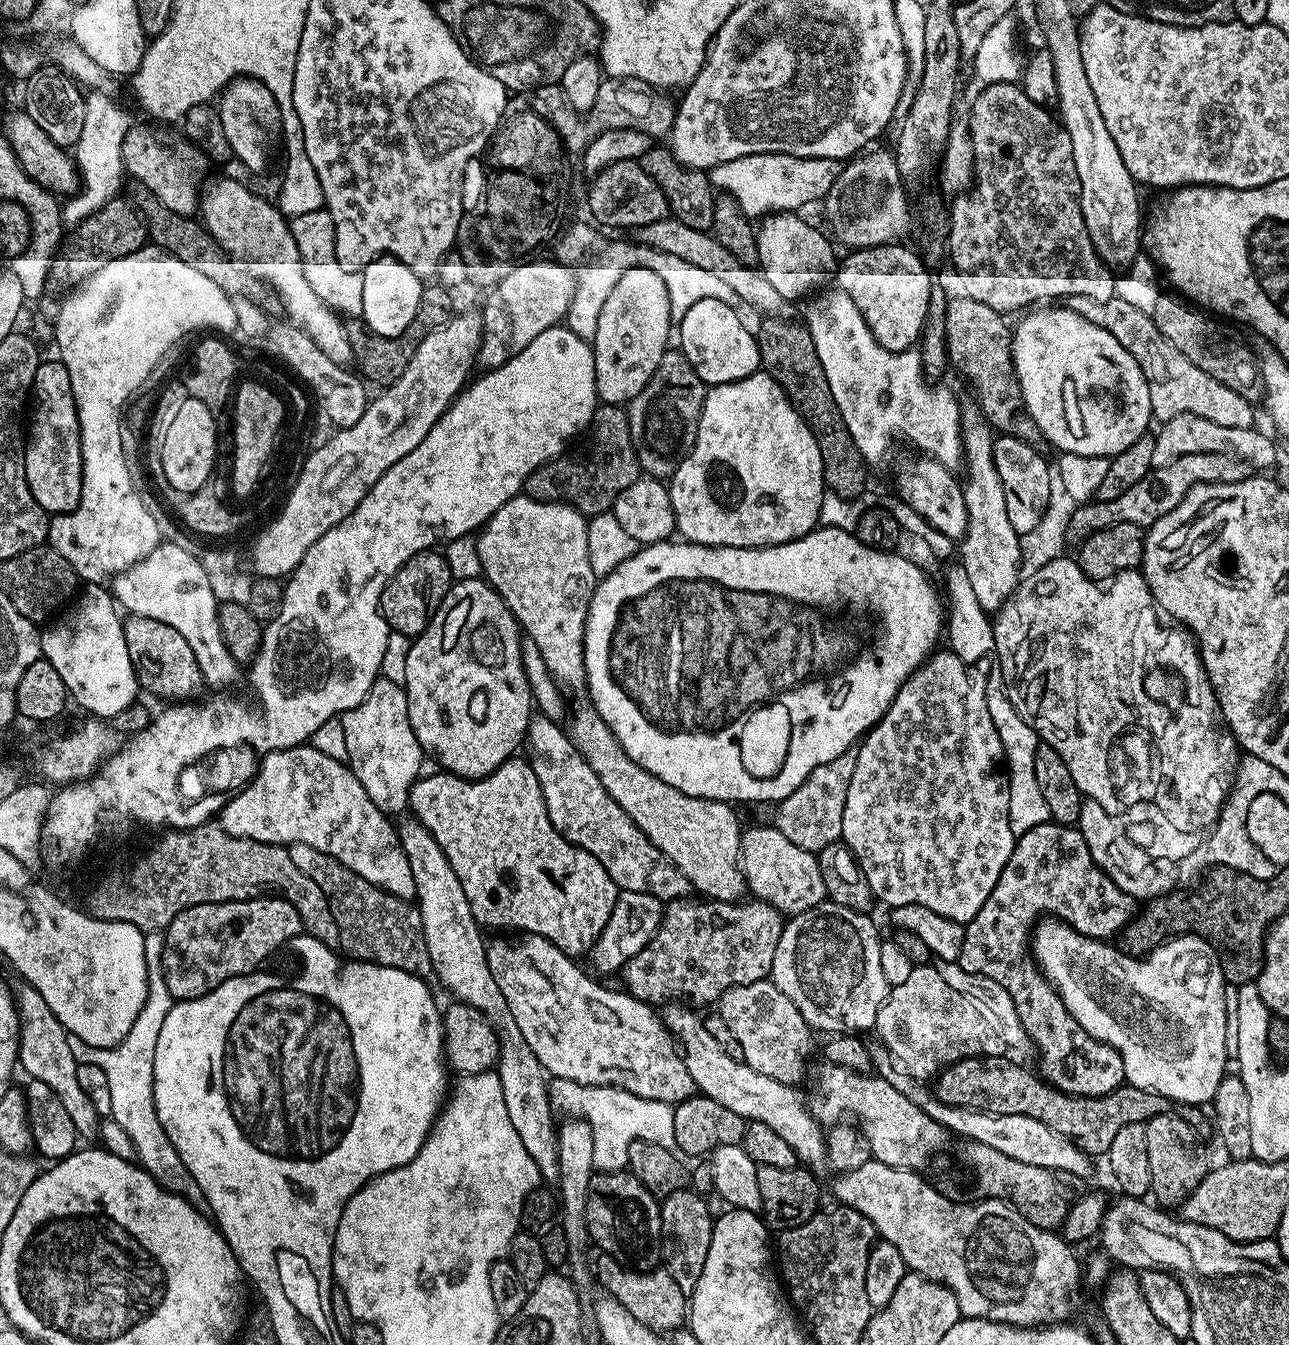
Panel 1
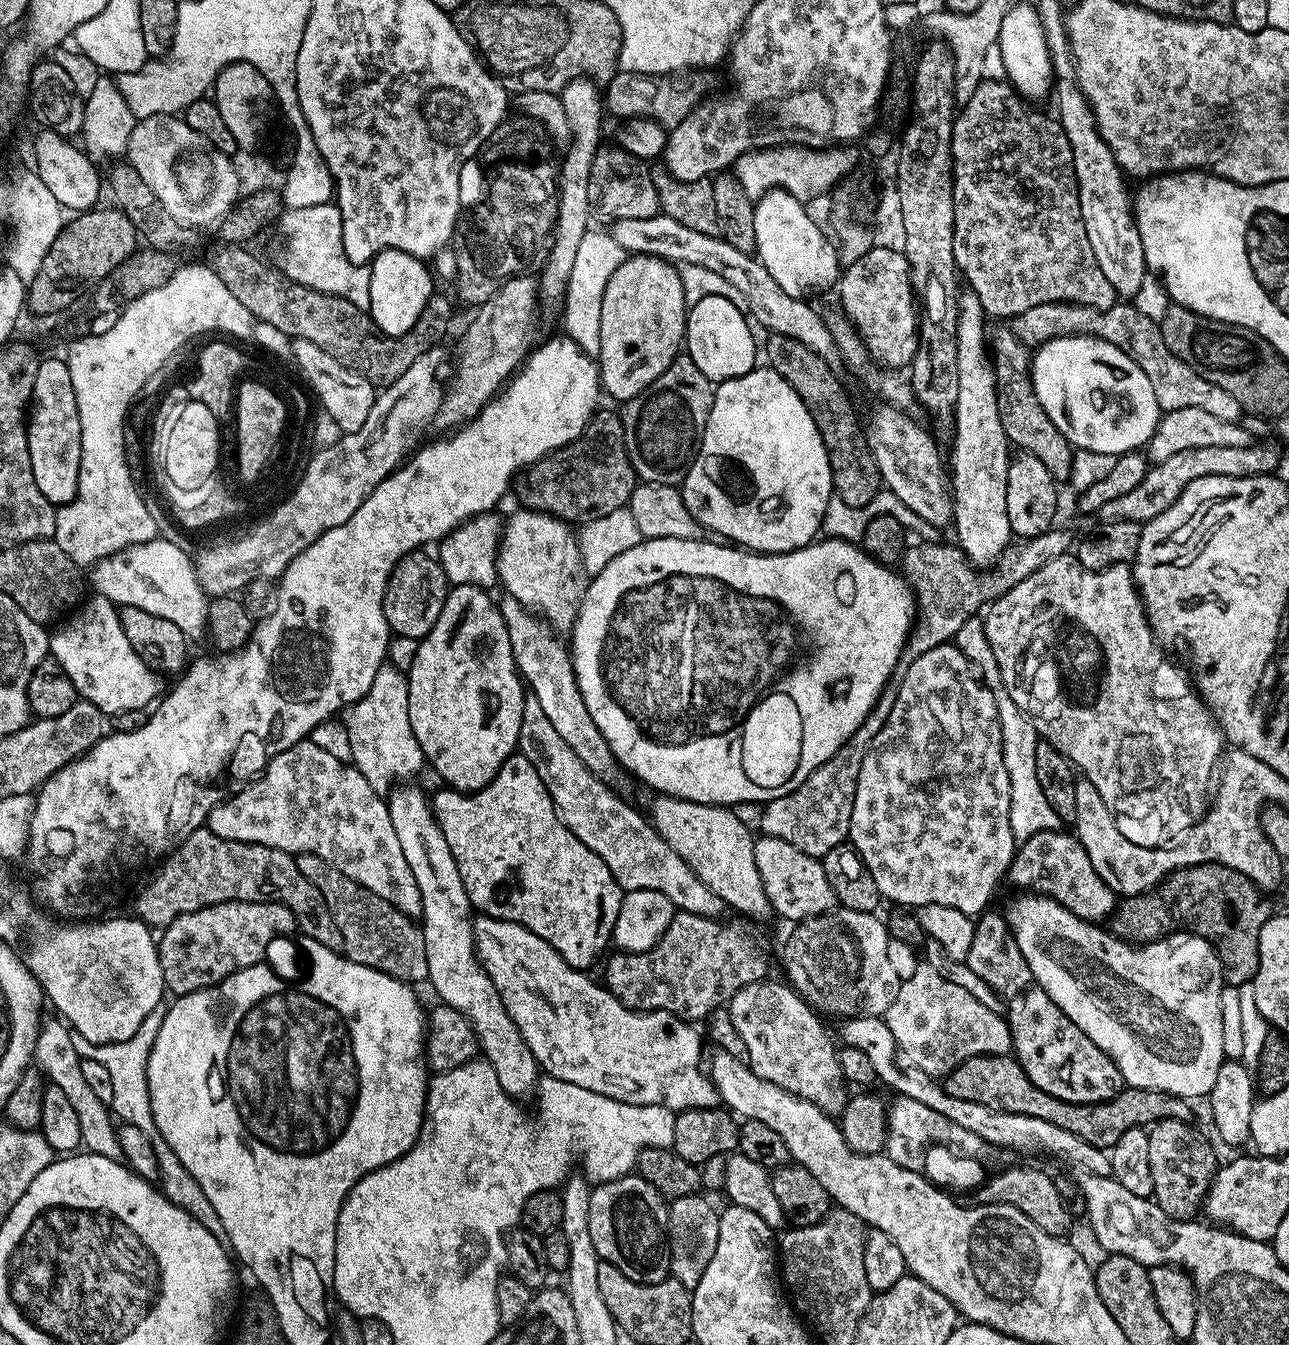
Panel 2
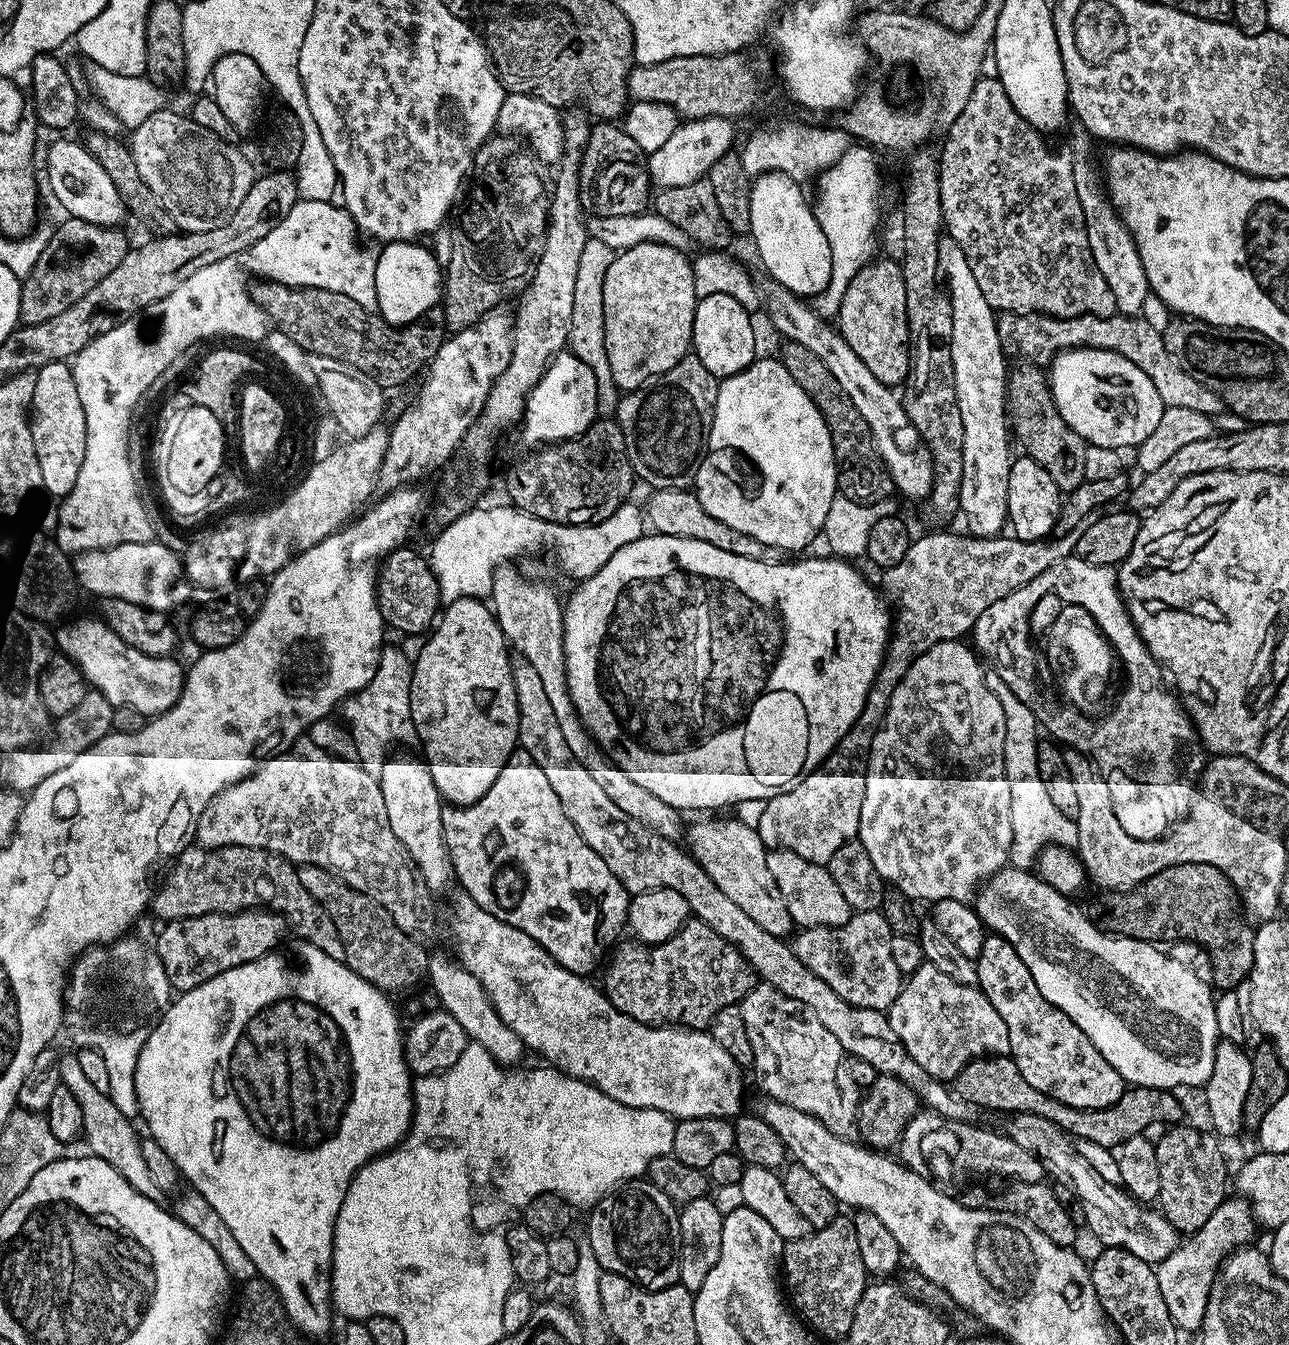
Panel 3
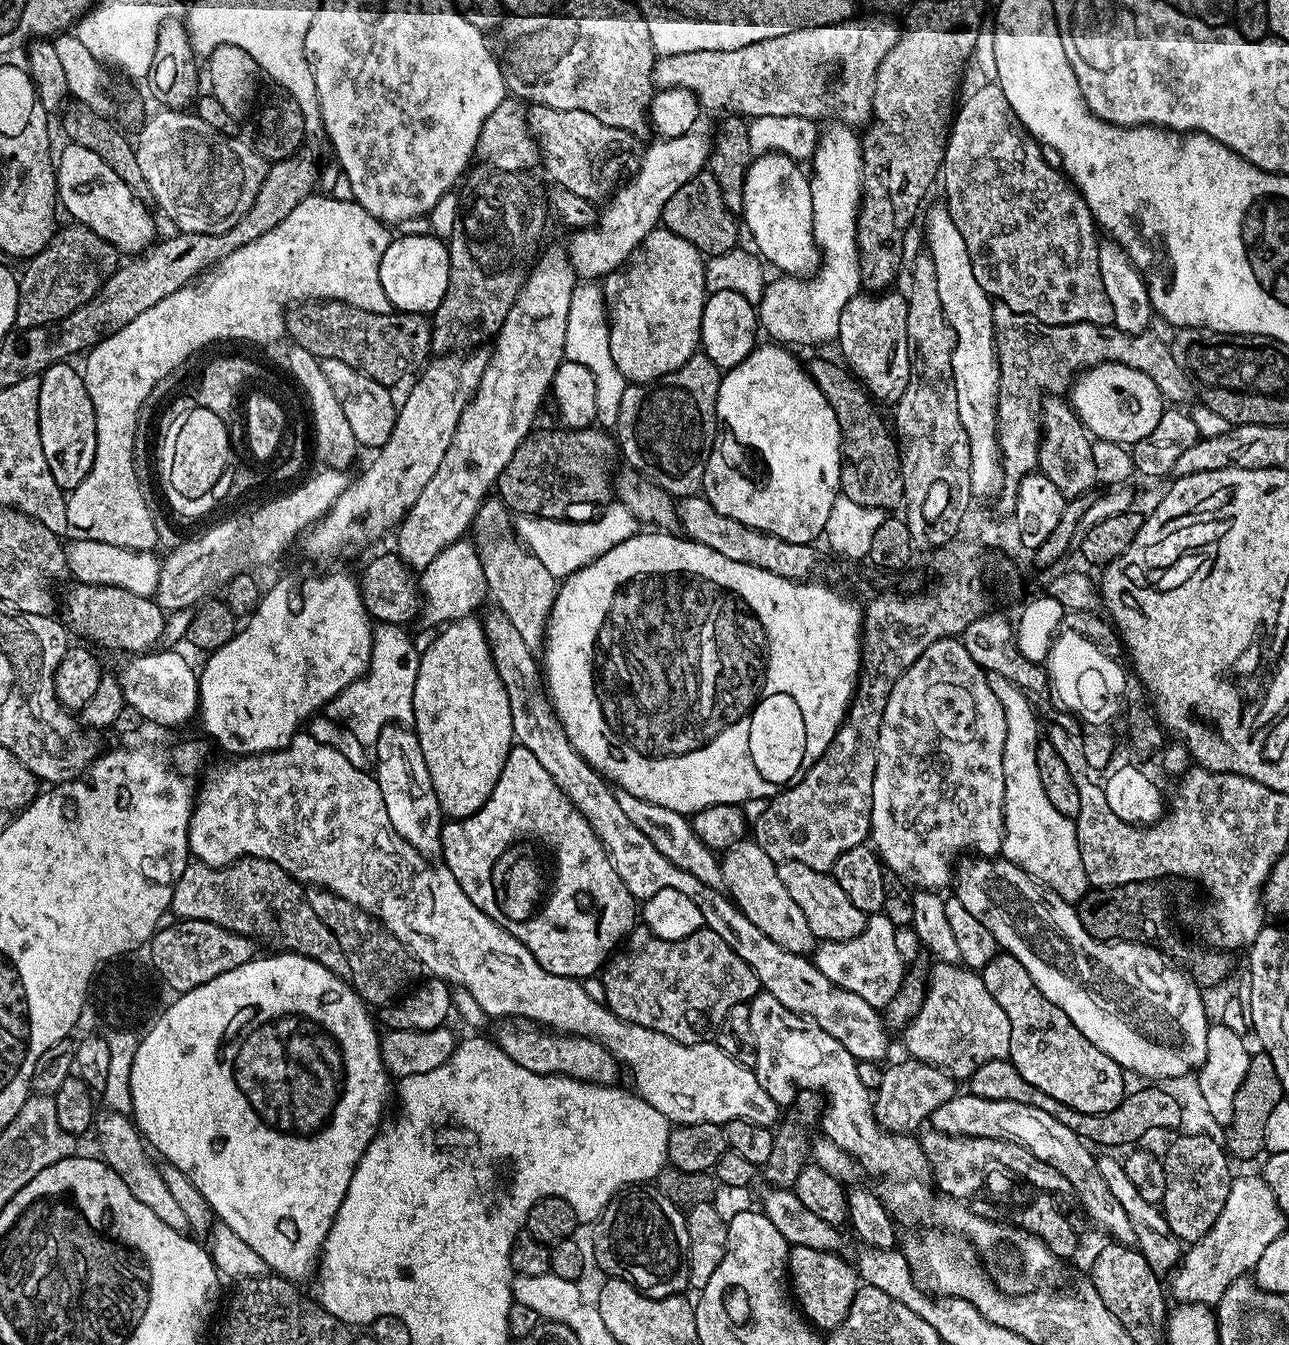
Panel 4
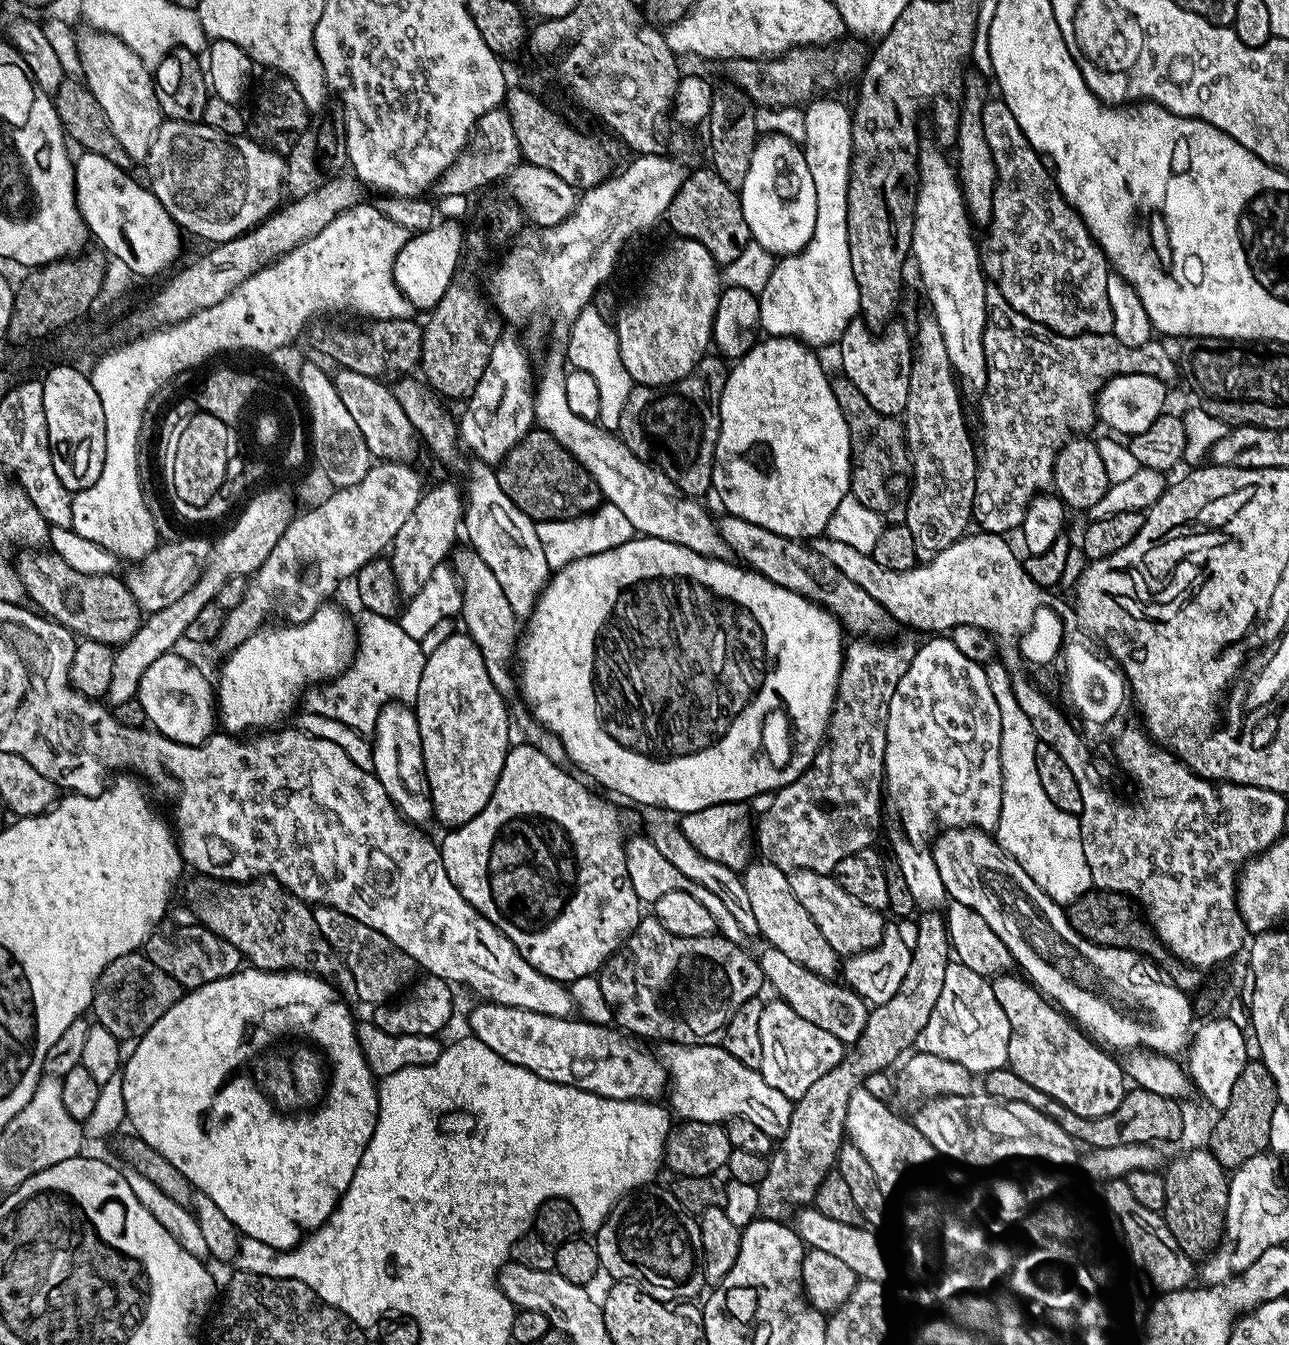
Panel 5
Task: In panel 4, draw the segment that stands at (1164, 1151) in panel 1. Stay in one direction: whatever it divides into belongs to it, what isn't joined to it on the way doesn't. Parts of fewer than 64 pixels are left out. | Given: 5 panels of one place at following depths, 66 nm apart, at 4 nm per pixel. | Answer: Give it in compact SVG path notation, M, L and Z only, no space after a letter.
M1192 1132L1189 1136L1178 1137L1162 1152L1162 1159L1166 1170L1162 1211L1168 1230L1185 1245L1191 1246L1208 1233L1214 1222L1218 1222L1218 1214L1222 1214L1222 1206L1226 1206L1226 1194L1230 1194L1234 1179L1234 1172L1228 1169L1230 1156L1221 1141L1219 1144L1212 1136Z

